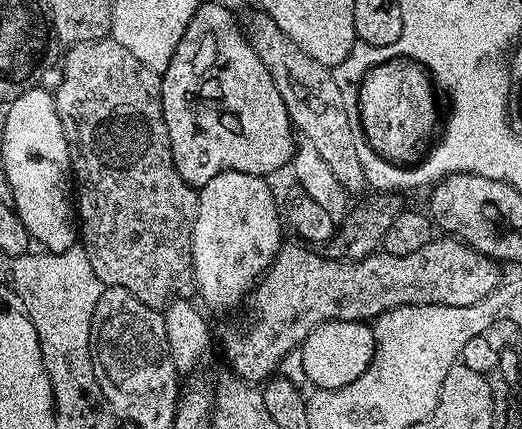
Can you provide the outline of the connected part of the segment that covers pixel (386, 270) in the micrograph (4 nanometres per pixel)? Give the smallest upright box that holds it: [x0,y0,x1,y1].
[218,237,502,385]

